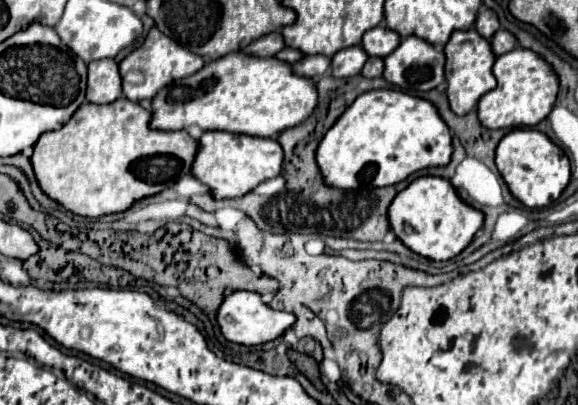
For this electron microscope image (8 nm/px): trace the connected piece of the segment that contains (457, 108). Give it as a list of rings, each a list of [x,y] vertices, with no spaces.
[[[475,29],[467,31],[455,31],[451,39],[447,41],[445,49],[445,81],[447,81],[447,99],[451,105],[451,111],[457,115],[467,113],[471,107],[477,105],[479,97],[487,91],[491,91],[497,81],[493,77],[493,61],[495,55],[491,51],[491,45],[487,39],[483,39]]]

